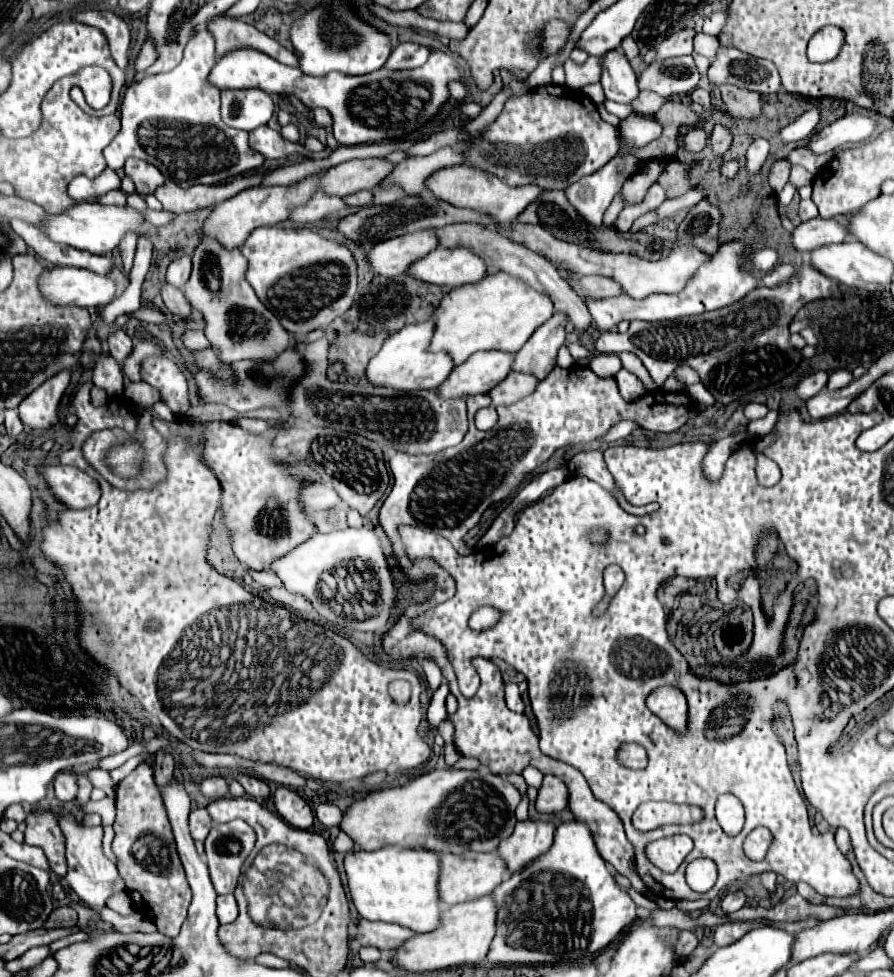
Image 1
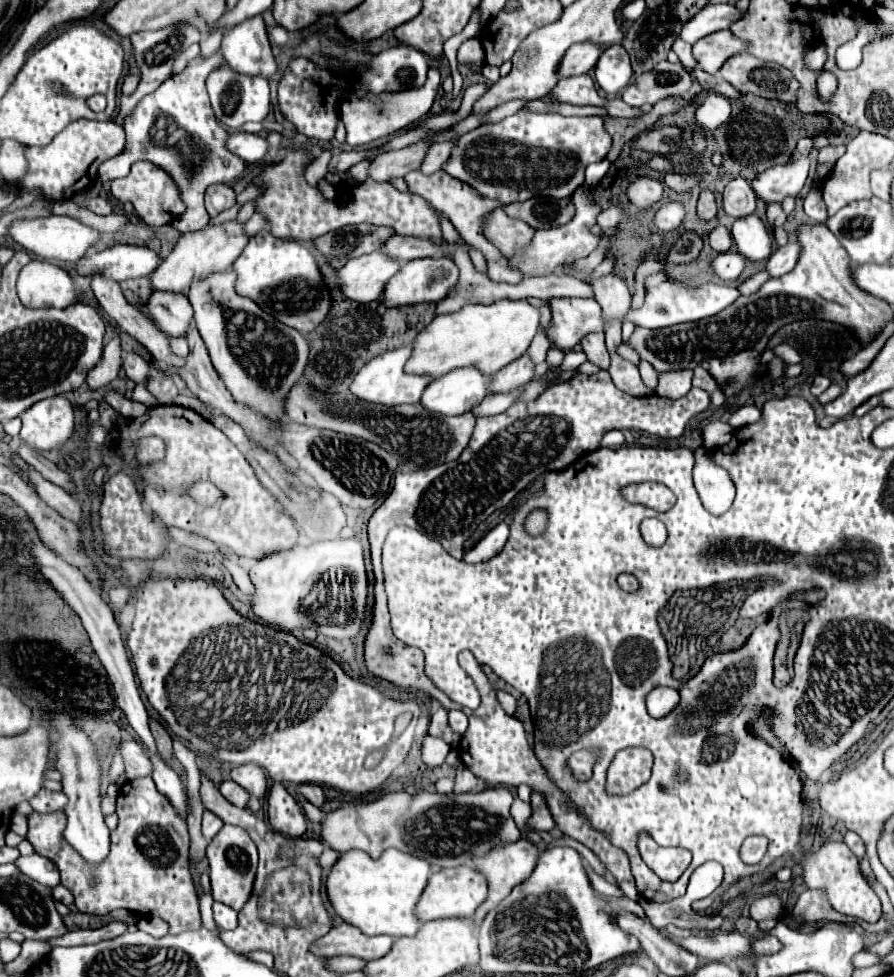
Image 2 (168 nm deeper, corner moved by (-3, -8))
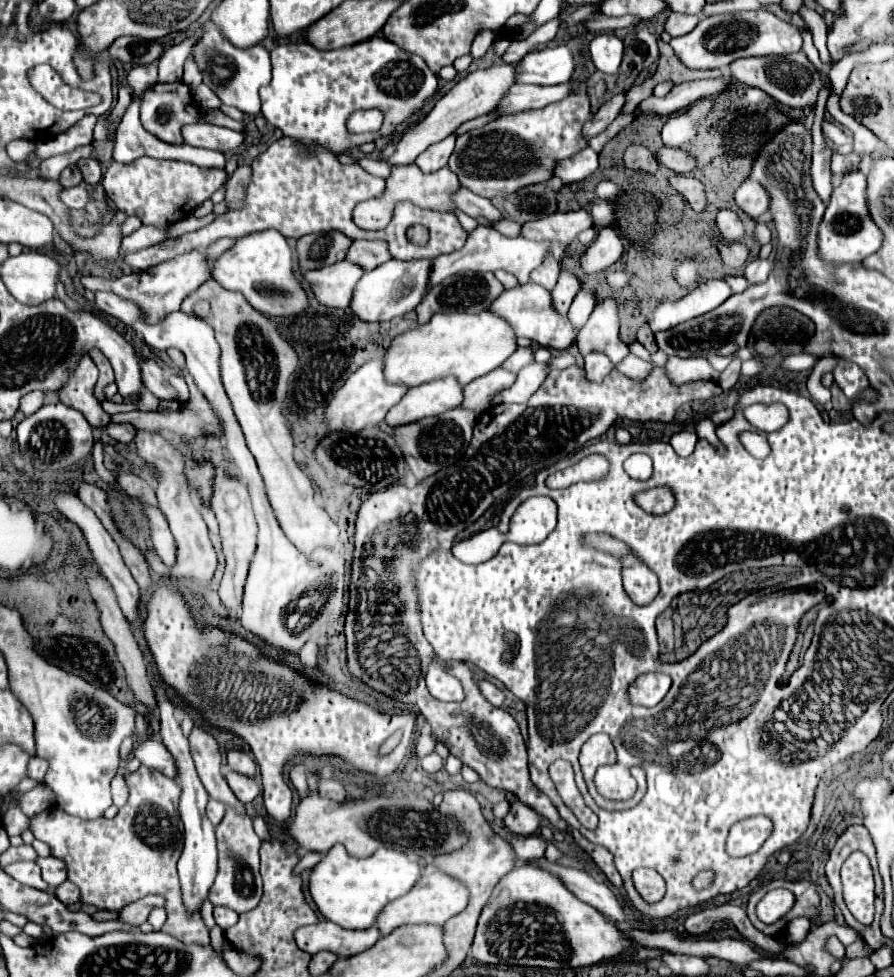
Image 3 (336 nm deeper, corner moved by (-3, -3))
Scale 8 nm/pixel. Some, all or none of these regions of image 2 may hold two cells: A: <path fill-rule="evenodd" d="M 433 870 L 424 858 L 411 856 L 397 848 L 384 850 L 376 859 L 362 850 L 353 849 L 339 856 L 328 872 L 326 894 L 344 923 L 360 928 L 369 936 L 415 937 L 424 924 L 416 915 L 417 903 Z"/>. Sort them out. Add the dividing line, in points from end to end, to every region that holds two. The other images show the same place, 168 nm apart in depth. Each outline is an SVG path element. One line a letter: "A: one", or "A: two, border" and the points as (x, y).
A: one

